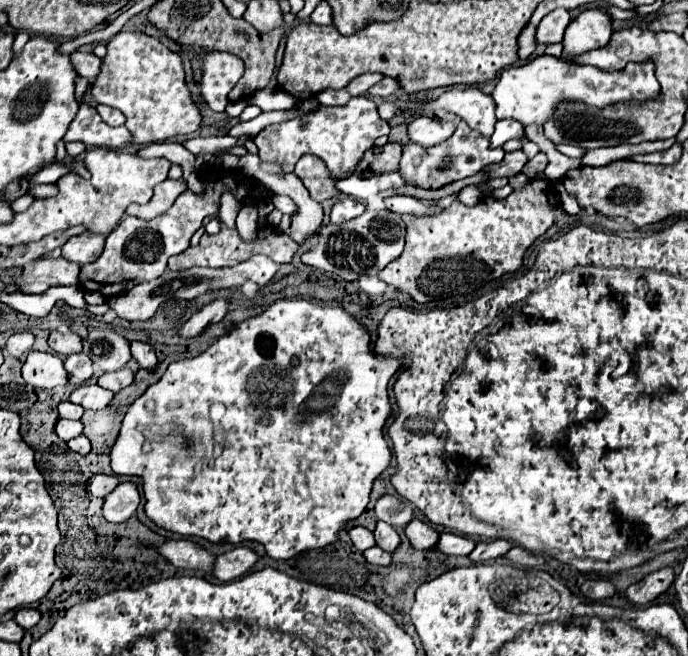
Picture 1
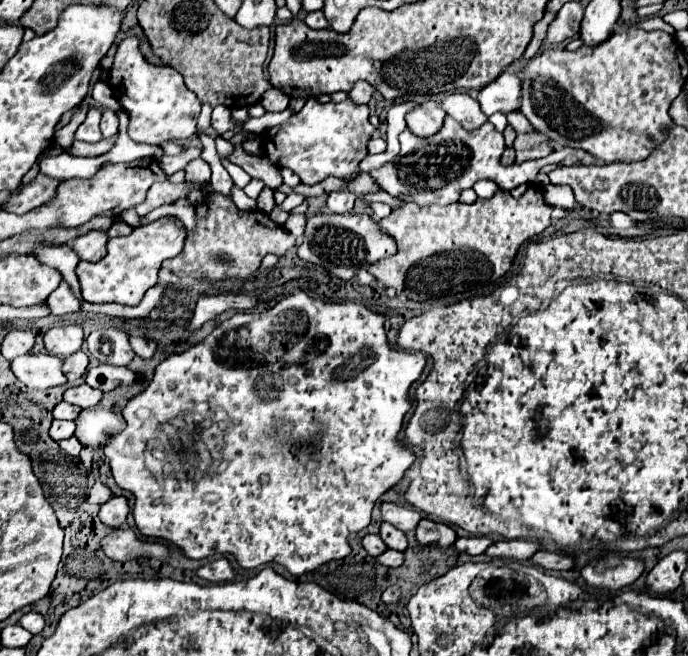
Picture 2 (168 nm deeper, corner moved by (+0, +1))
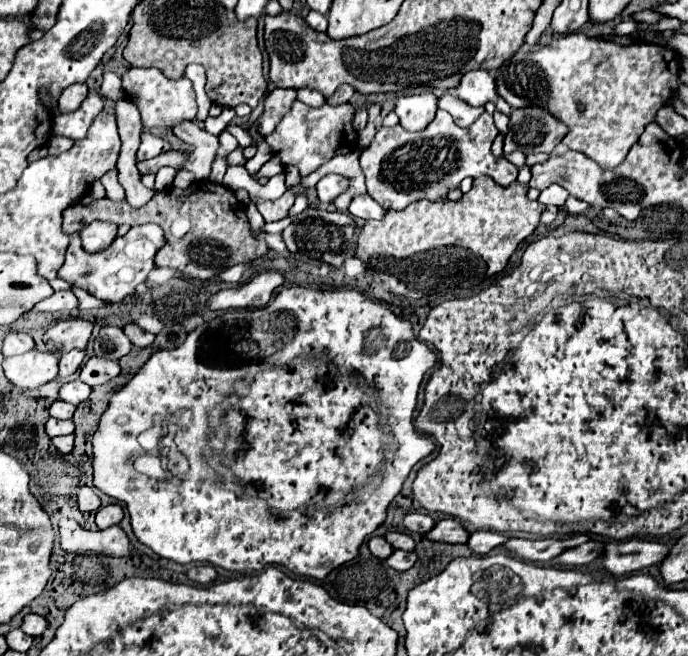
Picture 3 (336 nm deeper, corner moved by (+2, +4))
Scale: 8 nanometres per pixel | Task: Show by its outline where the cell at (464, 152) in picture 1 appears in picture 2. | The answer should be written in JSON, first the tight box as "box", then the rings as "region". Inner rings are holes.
{"box":[370,118,595,206],"region":[[[446,118],[444,128],[430,136],[430,138],[418,138],[412,132],[404,130],[400,134],[400,152],[402,156],[394,158],[392,162],[384,164],[382,168],[370,172],[370,176],[380,184],[382,190],[386,190],[392,196],[402,196],[404,200],[412,200],[420,206],[428,204],[452,204],[458,200],[458,194],[464,188],[472,188],[478,180],[488,178],[500,184],[504,191],[510,191],[520,184],[530,184],[544,164],[557,164],[568,156],[575,156],[580,162],[591,165],[595,157],[590,153],[570,147],[552,152],[546,157],[522,162],[519,173],[516,166],[502,166],[500,156],[504,152],[504,136],[486,122],[478,130],[464,130],[454,118]]]}

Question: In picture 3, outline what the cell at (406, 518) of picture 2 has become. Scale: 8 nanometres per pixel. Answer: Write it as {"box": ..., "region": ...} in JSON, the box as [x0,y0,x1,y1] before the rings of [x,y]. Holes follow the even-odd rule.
{"box":[404,511,436,535],"region":[[[414,511],[414,513],[408,513],[408,515],[404,517],[404,527],[406,527],[410,533],[426,535],[430,529],[434,529],[434,525],[436,525],[436,521],[434,521],[430,515],[426,515],[426,513]]]}

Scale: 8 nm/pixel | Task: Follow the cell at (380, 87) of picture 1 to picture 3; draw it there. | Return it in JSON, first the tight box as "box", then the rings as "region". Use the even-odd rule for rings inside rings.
{"box":[326,85,354,105],"region":[[[340,85],[332,97],[326,99],[328,105],[340,105],[340,103],[348,103],[348,99],[354,95],[354,89],[350,85]]]}

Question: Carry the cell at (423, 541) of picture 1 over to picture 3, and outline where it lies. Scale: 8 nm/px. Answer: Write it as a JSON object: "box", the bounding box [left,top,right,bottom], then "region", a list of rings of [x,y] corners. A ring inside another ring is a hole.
{"box":[428,519,470,543],"region":[[[456,519],[440,521],[428,535],[430,541],[444,541],[444,543],[466,543],[470,539],[470,531]]]}

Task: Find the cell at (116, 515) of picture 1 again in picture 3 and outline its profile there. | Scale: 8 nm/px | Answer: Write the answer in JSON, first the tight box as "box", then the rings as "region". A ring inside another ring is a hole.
{"box":[96,505,124,529],"region":[[[106,505],[106,507],[98,509],[96,525],[98,525],[98,529],[108,529],[112,525],[118,525],[122,517],[124,517],[124,513],[122,513],[120,505]]]}

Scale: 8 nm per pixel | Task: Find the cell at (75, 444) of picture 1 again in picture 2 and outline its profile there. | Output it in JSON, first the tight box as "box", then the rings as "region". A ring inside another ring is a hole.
{"box":[58,436,82,456],"region":[[[76,436],[66,438],[66,440],[60,440],[58,444],[60,444],[60,448],[62,448],[66,454],[70,454],[70,456],[78,456],[80,450],[82,450],[82,444],[80,444],[80,440],[78,440]]]}

